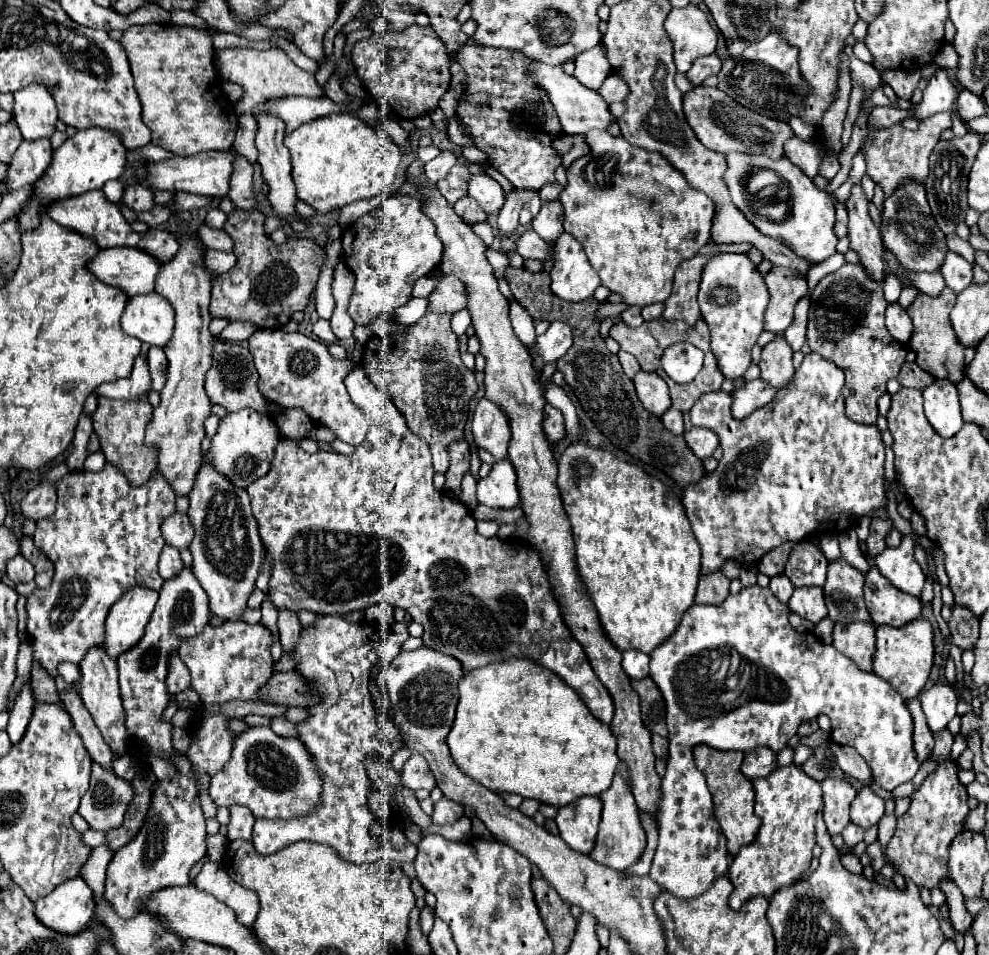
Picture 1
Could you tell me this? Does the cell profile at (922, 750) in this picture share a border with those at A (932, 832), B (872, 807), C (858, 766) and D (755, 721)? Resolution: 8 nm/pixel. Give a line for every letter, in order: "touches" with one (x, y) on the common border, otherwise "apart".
A: touches (933, 745)
B: apart
C: apart
D: touches (912, 732)

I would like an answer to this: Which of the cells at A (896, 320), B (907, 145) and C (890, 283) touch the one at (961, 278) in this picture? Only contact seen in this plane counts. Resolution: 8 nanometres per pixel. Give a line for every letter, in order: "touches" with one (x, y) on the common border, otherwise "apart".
A: apart
B: apart
C: apart

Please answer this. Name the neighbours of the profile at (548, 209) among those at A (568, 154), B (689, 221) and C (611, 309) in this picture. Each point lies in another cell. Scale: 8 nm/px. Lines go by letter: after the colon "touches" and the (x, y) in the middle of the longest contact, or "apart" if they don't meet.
A: apart
B: touches (562, 214)
C: apart

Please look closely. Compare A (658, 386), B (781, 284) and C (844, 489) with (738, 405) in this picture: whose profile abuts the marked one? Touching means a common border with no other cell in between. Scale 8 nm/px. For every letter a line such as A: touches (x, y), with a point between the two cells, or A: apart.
A: apart
B: apart
C: touches (751, 412)

